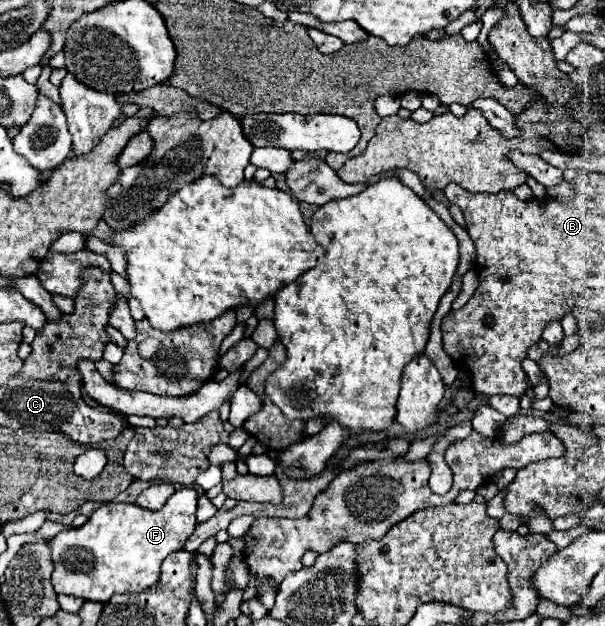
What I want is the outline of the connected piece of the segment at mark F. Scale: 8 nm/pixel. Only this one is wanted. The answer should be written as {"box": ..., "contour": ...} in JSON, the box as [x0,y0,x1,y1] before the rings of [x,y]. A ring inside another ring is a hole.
{"box":[50,487,198,603],"contour":[[[184,487],[174,491],[174,495],[166,501],[166,505],[160,511],[146,511],[144,507],[126,503],[100,505],[82,527],[62,531],[50,539],[52,549],[50,557],[54,563],[52,571],[54,591],[62,595],[82,597],[86,601],[106,603],[114,593],[138,593],[144,591],[146,587],[152,587],[158,581],[162,561],[170,553],[184,549],[184,543],[192,535],[196,527],[196,501],[198,501],[196,491],[192,487]]]}

